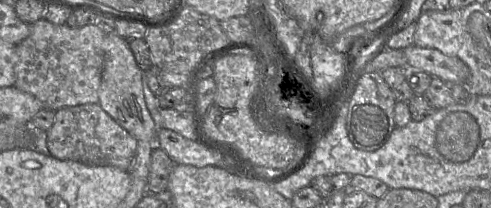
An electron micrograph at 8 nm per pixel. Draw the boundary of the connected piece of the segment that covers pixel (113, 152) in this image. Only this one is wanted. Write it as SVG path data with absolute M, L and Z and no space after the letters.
M99 104L63 107L55 111L53 125L46 131L51 156L93 166L128 170L137 150L137 139L116 123Z

